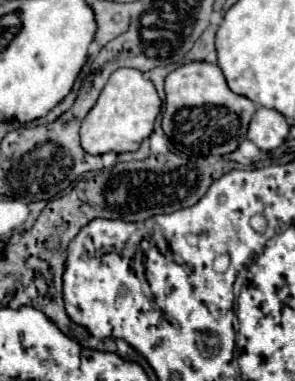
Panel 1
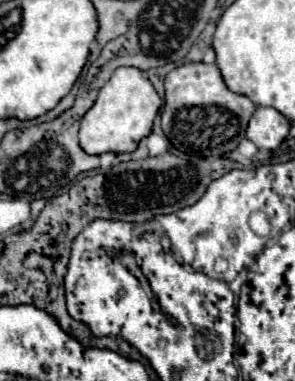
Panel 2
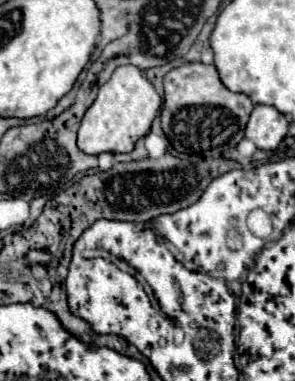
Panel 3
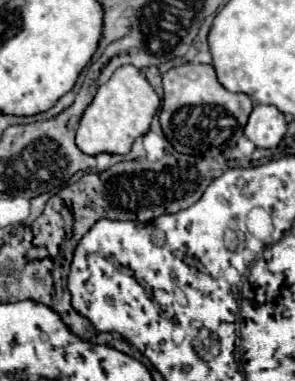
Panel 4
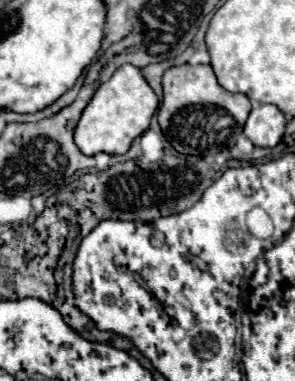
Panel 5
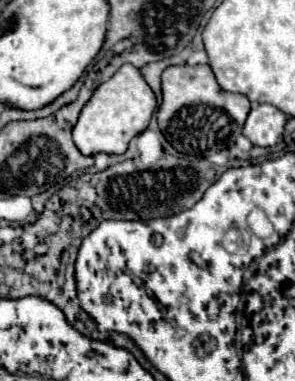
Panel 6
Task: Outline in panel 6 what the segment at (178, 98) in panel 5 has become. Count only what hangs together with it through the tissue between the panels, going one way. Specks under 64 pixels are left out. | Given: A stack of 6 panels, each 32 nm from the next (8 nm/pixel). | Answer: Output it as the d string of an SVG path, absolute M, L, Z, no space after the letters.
M170 66L162 74L162 104L158 124L166 140L180 154L208 156L230 146L240 134L250 112L250 100L244 94L232 94L218 86L214 72L204 66Z

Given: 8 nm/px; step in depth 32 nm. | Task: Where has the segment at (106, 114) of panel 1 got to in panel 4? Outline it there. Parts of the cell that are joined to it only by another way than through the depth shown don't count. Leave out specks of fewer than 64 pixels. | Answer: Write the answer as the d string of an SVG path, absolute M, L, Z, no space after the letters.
M120 66L112 78L98 88L96 98L86 108L78 132L76 144L84 154L128 154L134 140L144 136L150 128L154 114L160 108L160 96L154 92L150 82L146 80L144 72L136 66Z

